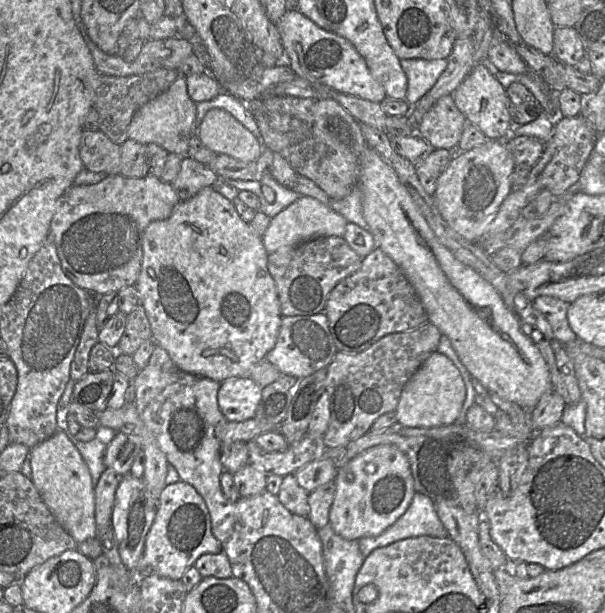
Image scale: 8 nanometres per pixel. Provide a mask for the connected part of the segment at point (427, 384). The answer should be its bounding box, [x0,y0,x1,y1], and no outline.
[396,353,466,428]

